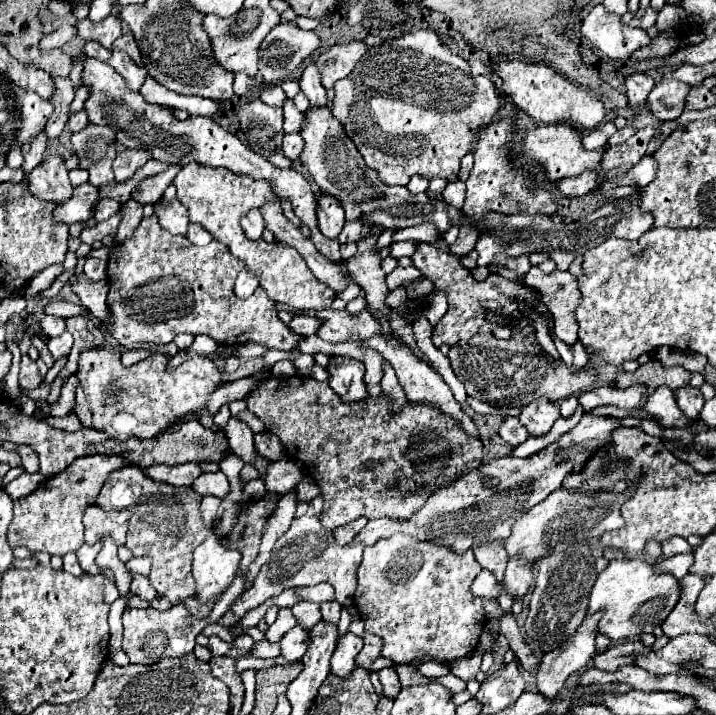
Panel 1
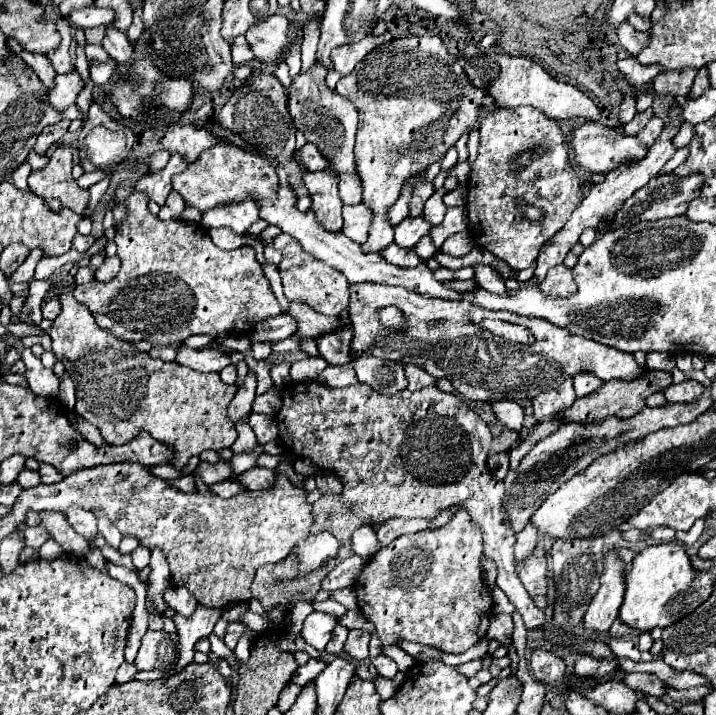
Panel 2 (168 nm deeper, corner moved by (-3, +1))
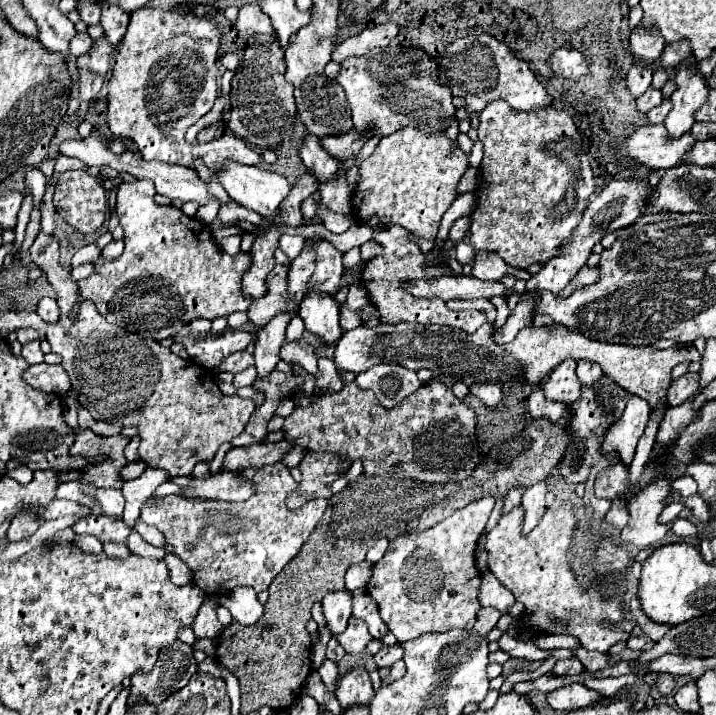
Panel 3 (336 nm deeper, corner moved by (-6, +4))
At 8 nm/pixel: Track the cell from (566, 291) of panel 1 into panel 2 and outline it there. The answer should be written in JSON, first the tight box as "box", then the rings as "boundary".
{"box":[539,265,577,297],"boundary":[[[565,265],[553,267],[553,271],[549,271],[549,275],[545,277],[545,281],[539,287],[543,291],[547,291],[547,295],[553,295],[553,297],[573,295],[573,291],[577,291],[575,281],[573,281],[573,271]]]}

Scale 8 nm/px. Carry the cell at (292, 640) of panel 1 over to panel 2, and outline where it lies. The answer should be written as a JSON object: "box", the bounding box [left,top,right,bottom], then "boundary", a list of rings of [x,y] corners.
{"box":[301,611,339,651],"boundary":[[[313,611],[313,613],[305,619],[301,637],[303,637],[305,643],[309,643],[309,645],[313,645],[315,649],[323,651],[325,645],[331,641],[331,635],[333,635],[333,629],[335,629],[337,623],[339,623],[339,619],[337,619],[335,615]]]}

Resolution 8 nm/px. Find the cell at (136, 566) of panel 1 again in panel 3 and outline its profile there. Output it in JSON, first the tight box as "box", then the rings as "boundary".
{"box":[126,532,166,560],"boundary":[[[132,532],[132,534],[130,534],[130,538],[128,538],[126,546],[130,548],[130,552],[132,552],[132,554],[142,556],[142,558],[156,558],[156,560],[160,560],[160,558],[164,558],[164,554],[166,554],[166,550],[164,550],[164,548],[150,546],[150,544],[148,544],[146,540],[142,540],[136,532]]]}

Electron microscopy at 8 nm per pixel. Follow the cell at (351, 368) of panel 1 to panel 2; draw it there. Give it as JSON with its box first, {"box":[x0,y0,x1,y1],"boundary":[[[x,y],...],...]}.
{"box":[315,327,353,365],"boundary":[[[337,327],[325,335],[319,335],[315,341],[319,355],[329,365],[347,365],[351,363],[351,355],[349,355],[351,339],[353,339],[353,331],[349,327]]]}

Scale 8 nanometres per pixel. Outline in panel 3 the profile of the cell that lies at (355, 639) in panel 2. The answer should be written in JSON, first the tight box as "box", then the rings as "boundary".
{"box":[336,618,372,654],"boundary":[[[350,618],[348,620],[348,628],[336,636],[336,640],[342,644],[342,648],[348,652],[348,654],[362,654],[368,646],[368,642],[372,640],[370,632],[368,632],[368,626],[364,620],[358,620],[358,618]]]}

